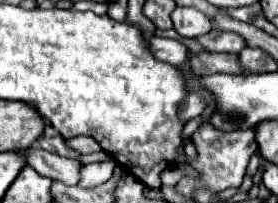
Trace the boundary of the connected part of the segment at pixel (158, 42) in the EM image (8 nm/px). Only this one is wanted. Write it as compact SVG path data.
M150 37L148 49L158 61L166 61L170 65L180 65L186 61L188 49L176 41L176 39L164 39L164 37Z

